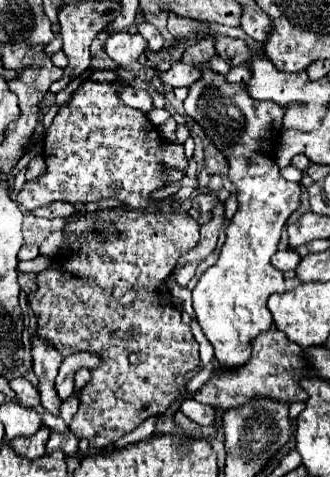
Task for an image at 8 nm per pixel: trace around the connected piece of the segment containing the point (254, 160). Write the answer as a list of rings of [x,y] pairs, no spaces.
[[[209,62],[197,68],[203,72],[203,78],[189,88],[185,112],[229,160],[229,180],[237,186],[239,208],[227,226],[227,240],[217,264],[211,266],[193,288],[193,310],[205,338],[215,348],[217,366],[231,370],[247,364],[255,336],[273,326],[267,298],[285,290],[285,278],[283,272],[271,266],[271,256],[277,252],[277,242],[287,218],[299,206],[301,186],[283,180],[273,158],[285,110],[273,102],[253,100],[247,96],[243,84],[225,82],[225,76],[215,74]]]

